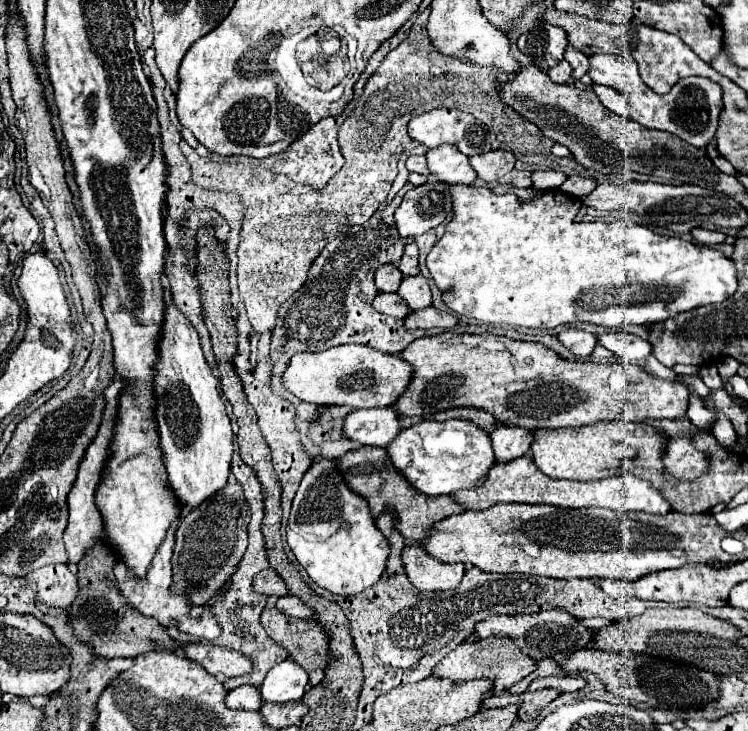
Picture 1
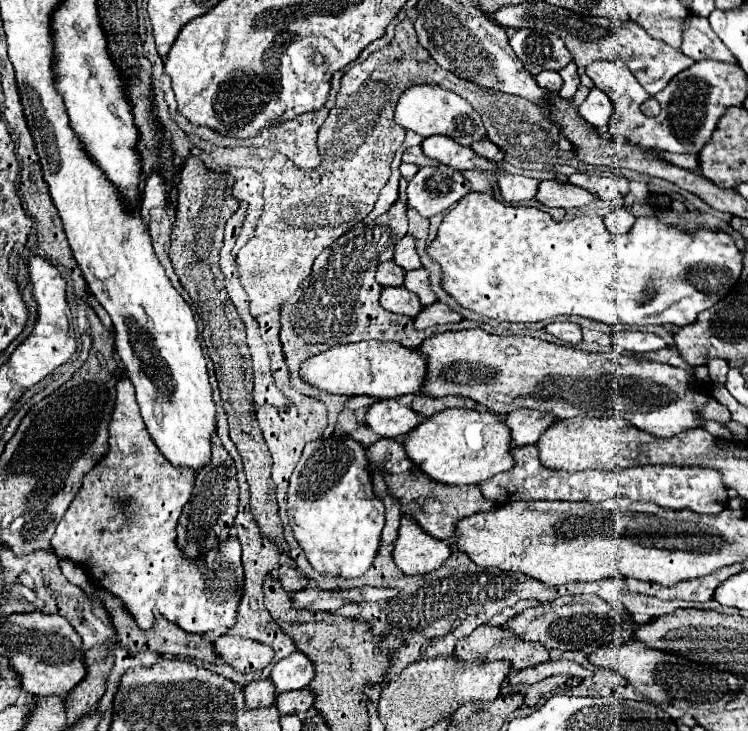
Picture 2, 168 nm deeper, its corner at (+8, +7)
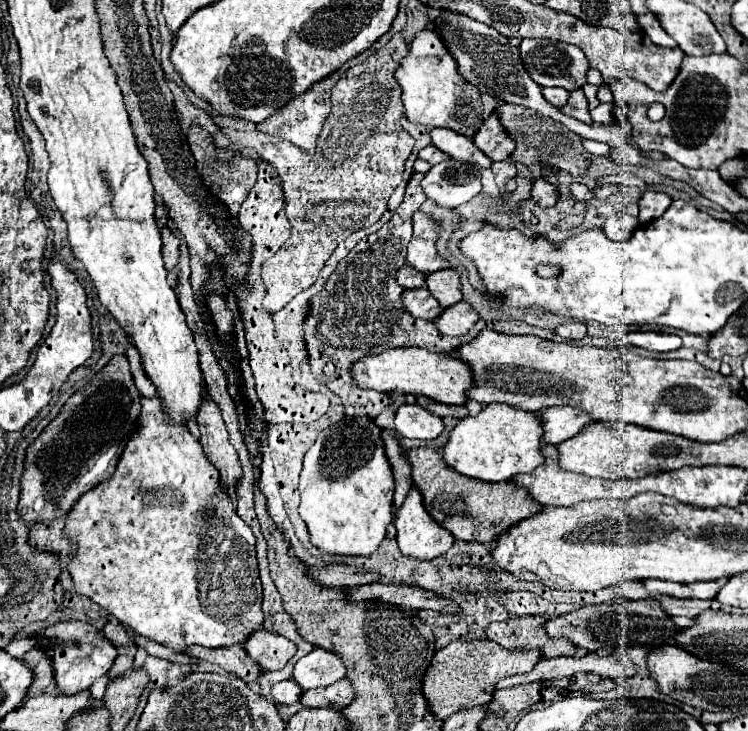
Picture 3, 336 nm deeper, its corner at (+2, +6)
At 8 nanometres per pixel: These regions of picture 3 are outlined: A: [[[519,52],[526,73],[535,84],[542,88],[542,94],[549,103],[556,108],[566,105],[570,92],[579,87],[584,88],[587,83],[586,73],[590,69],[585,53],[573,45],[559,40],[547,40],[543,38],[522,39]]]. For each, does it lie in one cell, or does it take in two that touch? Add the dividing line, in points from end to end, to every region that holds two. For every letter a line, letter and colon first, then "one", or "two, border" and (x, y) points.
A: two, border (542, 88), (558, 86), (565, 88), (569, 92)

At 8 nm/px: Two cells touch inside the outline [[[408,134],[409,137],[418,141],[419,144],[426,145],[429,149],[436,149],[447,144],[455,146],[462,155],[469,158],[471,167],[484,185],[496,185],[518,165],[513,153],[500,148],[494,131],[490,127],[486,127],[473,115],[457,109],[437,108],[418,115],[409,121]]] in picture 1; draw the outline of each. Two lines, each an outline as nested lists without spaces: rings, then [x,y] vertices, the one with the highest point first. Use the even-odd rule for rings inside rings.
[[[453,108],[433,109],[411,119],[408,123],[408,134],[409,137],[418,141],[419,144],[426,145],[429,149],[436,149],[447,144],[455,146],[467,158],[500,148],[494,131],[490,127],[486,127],[481,120],[477,120],[473,115]]]
[[[502,148],[471,157],[469,163],[476,171],[477,177],[484,185],[489,186],[501,182],[518,165],[513,153]]]

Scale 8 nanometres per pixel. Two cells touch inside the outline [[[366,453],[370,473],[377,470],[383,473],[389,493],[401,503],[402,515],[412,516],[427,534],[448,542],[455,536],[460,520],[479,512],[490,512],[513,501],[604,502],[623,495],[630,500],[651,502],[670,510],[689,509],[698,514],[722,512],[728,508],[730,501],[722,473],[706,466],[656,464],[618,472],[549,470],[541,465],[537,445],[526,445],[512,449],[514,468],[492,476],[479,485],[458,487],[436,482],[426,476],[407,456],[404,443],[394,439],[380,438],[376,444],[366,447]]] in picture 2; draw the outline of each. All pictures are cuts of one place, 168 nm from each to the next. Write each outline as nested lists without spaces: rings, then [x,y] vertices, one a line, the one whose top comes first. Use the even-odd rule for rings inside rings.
[[[380,438],[376,444],[366,447],[366,453],[370,473],[373,474],[377,470],[383,473],[389,493],[401,503],[402,515],[412,516],[419,527],[434,538],[449,542],[455,536],[460,520],[477,515],[479,512],[490,512],[499,507],[494,500],[483,496],[479,485],[451,486],[426,476],[425,472],[407,456],[404,443]]]
[[[537,445],[518,446],[512,449],[515,458],[514,468],[492,476],[489,480],[479,483],[481,493],[485,498],[494,500],[498,505],[513,501],[588,501],[604,502],[619,495],[627,496],[630,500],[640,500],[658,504],[670,510],[689,509],[698,514],[717,514],[728,508],[730,498],[722,479],[722,473],[715,468],[696,465],[656,464],[627,468],[618,472],[584,470],[563,471],[549,470],[541,465]]]

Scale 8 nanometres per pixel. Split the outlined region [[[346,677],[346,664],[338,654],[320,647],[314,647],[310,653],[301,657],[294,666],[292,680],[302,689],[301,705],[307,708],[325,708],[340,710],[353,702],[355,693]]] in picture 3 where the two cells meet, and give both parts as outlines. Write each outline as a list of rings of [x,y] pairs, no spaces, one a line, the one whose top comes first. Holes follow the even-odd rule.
[[[320,647],[301,657],[294,666],[292,680],[302,691],[328,687],[346,677],[346,664],[338,654]]]
[[[344,678],[328,687],[302,691],[300,702],[307,708],[340,710],[351,704],[353,698],[355,698],[355,693],[351,682]]]

